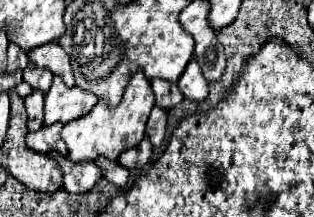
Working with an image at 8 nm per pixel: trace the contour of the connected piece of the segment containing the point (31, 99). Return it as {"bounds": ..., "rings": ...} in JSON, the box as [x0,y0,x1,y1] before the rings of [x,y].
{"bounds":[24,92,44,132],"rings":[[[32,92],[24,98],[24,108],[28,114],[28,132],[36,132],[42,128],[42,116],[44,116],[44,94]]]}

